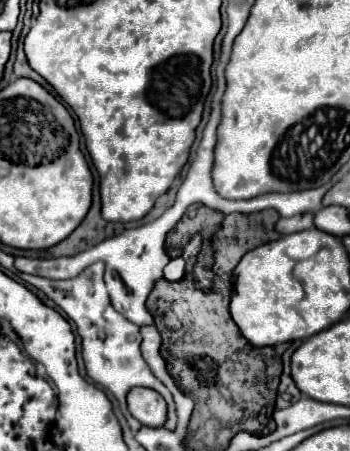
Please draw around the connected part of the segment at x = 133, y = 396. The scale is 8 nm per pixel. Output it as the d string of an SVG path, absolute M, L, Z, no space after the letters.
M131 388L127 394L127 408L133 418L137 418L143 426L159 428L165 422L167 404L159 392L151 388Z

